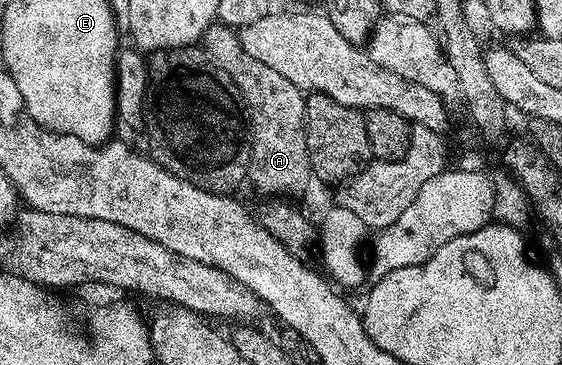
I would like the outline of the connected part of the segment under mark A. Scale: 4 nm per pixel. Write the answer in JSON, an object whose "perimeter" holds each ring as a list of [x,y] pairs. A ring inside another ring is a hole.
{"perimeter":[[[214,23],[209,30],[203,32],[201,47],[218,68],[223,68],[229,78],[238,86],[239,93],[245,101],[246,111],[249,113],[251,126],[251,167],[249,169],[250,183],[255,183],[259,192],[264,192],[267,198],[295,198],[313,184],[311,171],[311,151],[307,145],[307,131],[305,130],[305,93],[303,89],[293,86],[289,78],[277,74],[265,62],[257,62],[257,58],[247,53],[245,46],[241,46],[239,33],[227,24]]]}

